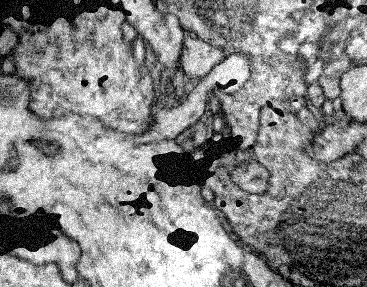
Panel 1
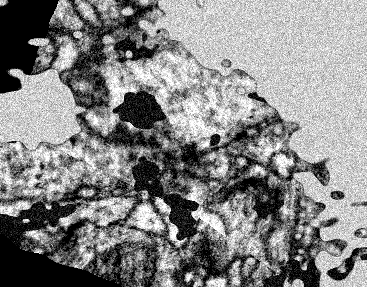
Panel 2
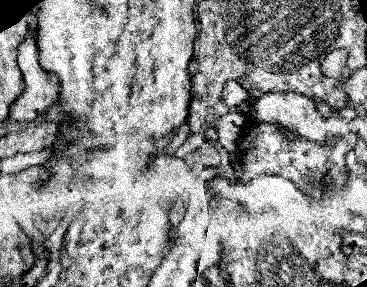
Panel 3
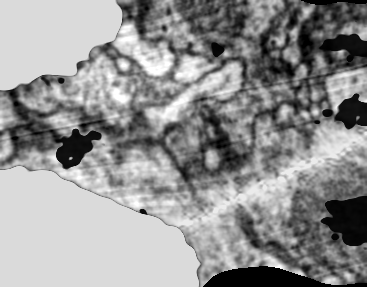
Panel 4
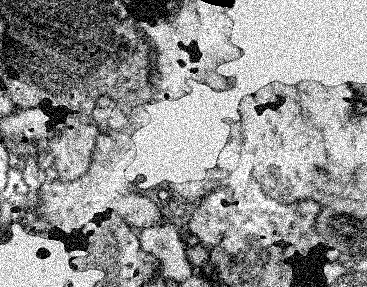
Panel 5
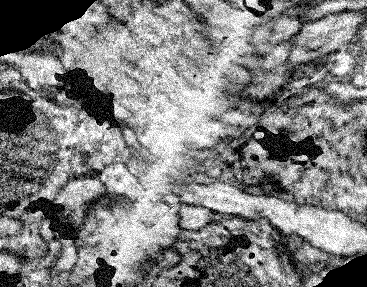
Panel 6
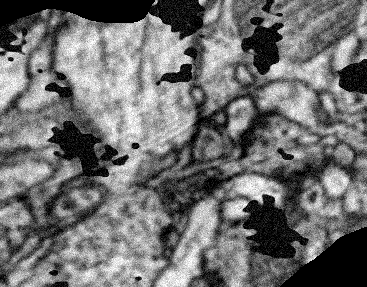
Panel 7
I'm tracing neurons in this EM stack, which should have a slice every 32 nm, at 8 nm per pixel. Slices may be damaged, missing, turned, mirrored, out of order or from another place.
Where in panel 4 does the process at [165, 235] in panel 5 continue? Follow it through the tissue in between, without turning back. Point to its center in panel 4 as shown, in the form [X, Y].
[154, 57]

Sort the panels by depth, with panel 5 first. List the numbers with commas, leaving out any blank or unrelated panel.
5, 1, 4, 2, 3, 7, 6

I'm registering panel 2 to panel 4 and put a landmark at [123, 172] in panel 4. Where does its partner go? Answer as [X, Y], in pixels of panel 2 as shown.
[175, 115]

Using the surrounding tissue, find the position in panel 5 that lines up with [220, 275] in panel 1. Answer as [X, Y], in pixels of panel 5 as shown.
[180, 16]

